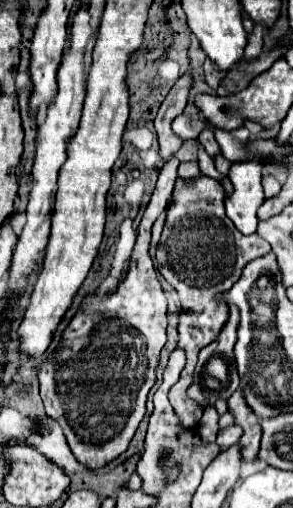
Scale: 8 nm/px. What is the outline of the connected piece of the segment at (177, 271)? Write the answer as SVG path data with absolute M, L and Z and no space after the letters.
M177 177L173 201L167 207L165 227L157 245L159 273L173 285L181 301L177 347L187 353L187 363L179 381L169 391L169 401L185 429L193 429L203 415L203 409L195 401L183 397L183 391L189 387L189 381L193 379L197 353L219 337L229 319L228 305L217 305L213 297L217 293L223 293L225 289L231 289L231 285L241 277L241 269L251 259L263 257L269 251L269 243L265 241L233 241L233 223L227 221L227 215L223 211L223 199L225 189L221 181L213 177Z

